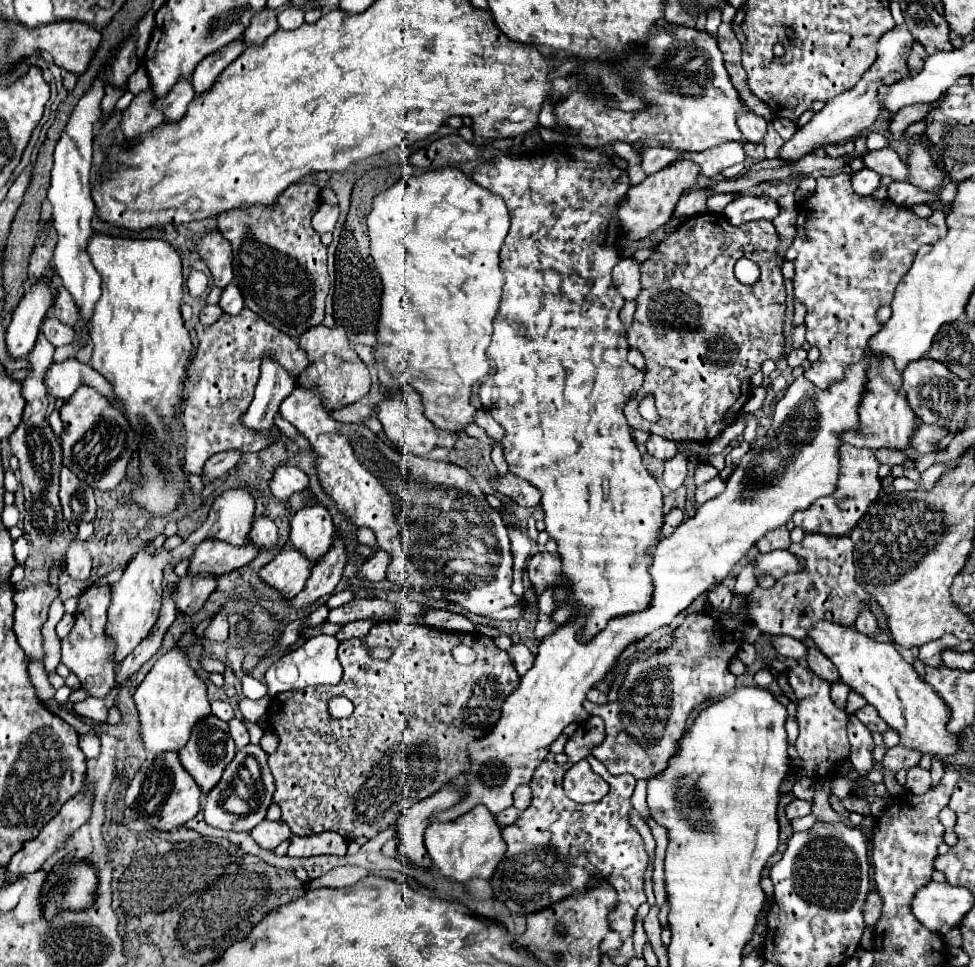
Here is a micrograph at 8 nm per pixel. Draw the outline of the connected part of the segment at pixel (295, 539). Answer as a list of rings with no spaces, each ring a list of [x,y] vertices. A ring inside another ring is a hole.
[[[307,505],[291,517],[291,543],[309,559],[319,561],[329,549],[335,527],[323,505]]]

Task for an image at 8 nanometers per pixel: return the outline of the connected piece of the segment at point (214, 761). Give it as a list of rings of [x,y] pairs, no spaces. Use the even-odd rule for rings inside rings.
[[[207,715],[201,721],[197,721],[193,731],[191,731],[189,741],[179,751],[181,763],[193,775],[193,779],[201,785],[203,793],[207,793],[209,789],[213,789],[213,785],[217,785],[217,781],[221,779],[223,769],[229,765],[229,761],[233,757],[235,757],[235,743],[229,735],[229,725],[215,715]]]

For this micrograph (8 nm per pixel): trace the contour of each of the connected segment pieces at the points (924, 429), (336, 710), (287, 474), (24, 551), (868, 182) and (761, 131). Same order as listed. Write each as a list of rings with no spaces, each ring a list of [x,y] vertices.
[[[921,425],[917,431],[917,437],[913,437],[913,449],[921,455],[933,453],[939,447],[939,441],[945,437],[943,429],[937,425]]]
[[[337,696],[337,700],[329,701],[329,711],[334,718],[346,718],[354,710],[354,705],[347,698]]]
[[[283,465],[275,471],[273,479],[271,479],[271,491],[275,497],[279,497],[283,503],[289,501],[291,493],[303,491],[309,487],[309,477],[305,471],[301,471],[295,465]]]
[[[21,535],[19,539],[13,541],[13,551],[15,551],[15,559],[19,563],[25,563],[25,559],[29,557],[29,541],[25,535]]]
[[[867,167],[851,175],[853,189],[855,193],[861,193],[861,195],[871,195],[879,187],[879,179],[881,177],[873,169],[867,169]]]
[[[753,111],[741,115],[737,119],[737,125],[739,125],[741,133],[743,133],[743,139],[749,141],[749,143],[761,143],[763,137],[767,135],[767,121],[763,117],[755,115]]]

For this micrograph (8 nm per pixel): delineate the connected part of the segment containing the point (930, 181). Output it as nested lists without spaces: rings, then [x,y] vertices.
[[[915,145],[909,151],[909,177],[911,183],[925,189],[925,191],[933,191],[937,187],[941,187],[943,183],[943,173],[935,167],[935,163],[931,163],[931,155],[923,145]]]

